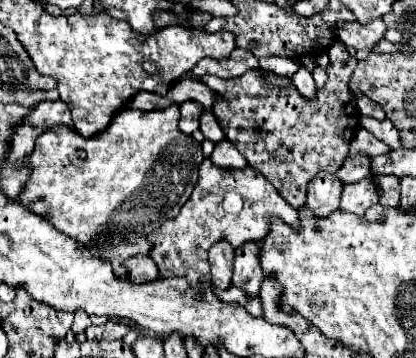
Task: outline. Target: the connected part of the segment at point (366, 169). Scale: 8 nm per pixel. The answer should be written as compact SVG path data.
M353 154L339 168L337 176L343 184L351 184L371 174L371 156L369 154Z

